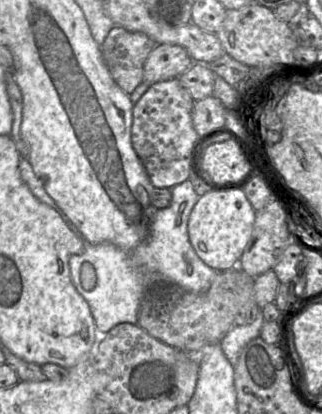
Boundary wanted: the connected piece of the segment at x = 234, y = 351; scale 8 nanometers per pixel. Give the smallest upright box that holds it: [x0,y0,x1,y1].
[221,308,264,367]

